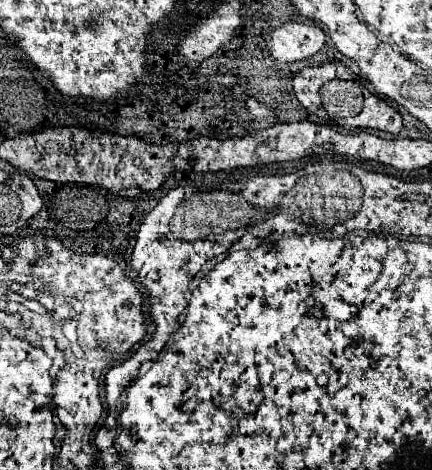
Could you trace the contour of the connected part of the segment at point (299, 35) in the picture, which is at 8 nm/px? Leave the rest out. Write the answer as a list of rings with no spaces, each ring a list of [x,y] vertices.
[[[285,22],[271,34],[271,54],[281,62],[305,60],[321,50],[325,32],[315,24]]]

